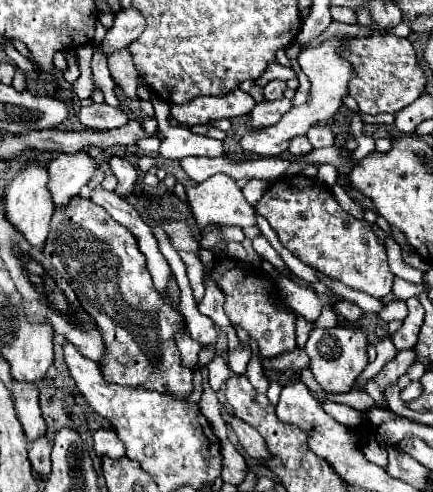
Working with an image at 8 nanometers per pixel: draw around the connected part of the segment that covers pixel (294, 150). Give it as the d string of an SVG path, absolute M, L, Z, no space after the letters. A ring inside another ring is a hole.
M302 135L302 137L296 137L294 141L290 141L288 153L290 153L290 155L306 155L310 149L312 149L310 141L308 141L308 139Z

